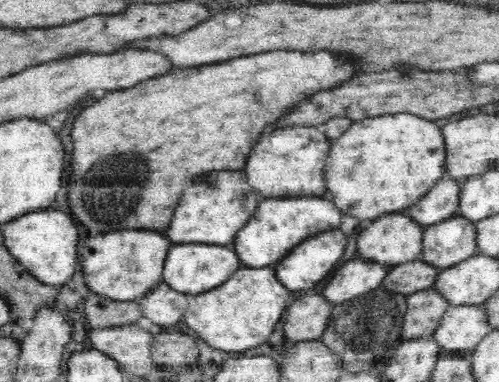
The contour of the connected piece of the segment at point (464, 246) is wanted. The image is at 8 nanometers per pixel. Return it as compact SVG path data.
M460 215L424 227L423 234L423 261L439 270L459 264L478 251L475 223Z

